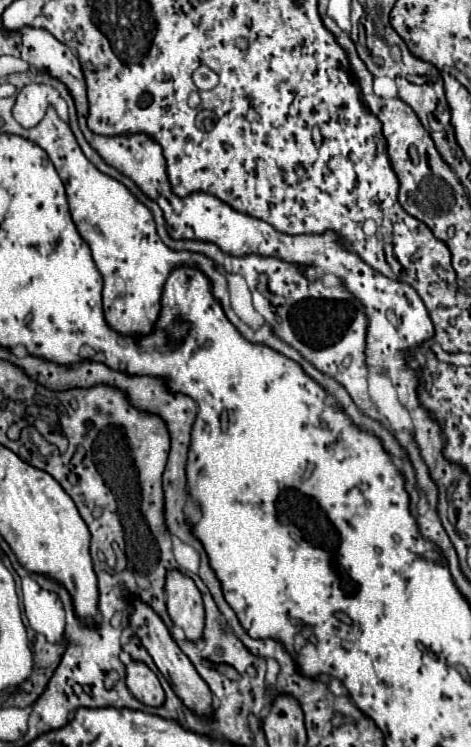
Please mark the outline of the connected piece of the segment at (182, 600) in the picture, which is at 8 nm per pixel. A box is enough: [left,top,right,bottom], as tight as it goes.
[165,569,203,641]

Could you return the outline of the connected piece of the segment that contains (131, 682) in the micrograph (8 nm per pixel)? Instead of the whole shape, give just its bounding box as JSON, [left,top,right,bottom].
[127,661,165,707]

